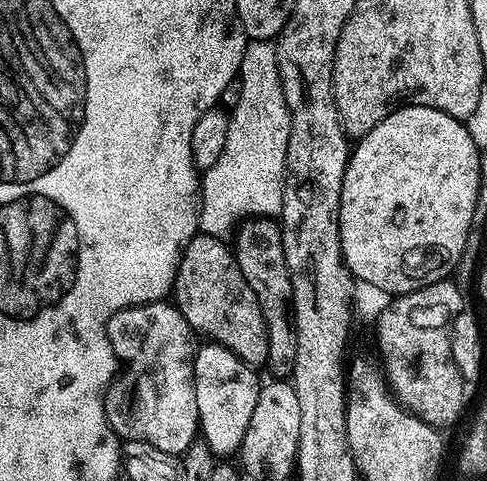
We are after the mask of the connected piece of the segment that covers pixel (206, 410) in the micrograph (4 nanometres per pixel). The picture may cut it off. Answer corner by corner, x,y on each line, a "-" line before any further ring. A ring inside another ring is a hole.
206,342
195,351
194,354
194,389
196,390
196,410
198,411
198,426
200,429
201,439
206,439
206,444
211,448
212,451
218,455
218,458
230,458
230,455
237,453
239,449
241,449
242,443
244,442
244,434
248,430
248,422
252,419
252,414
256,411
256,398
260,398
260,390
262,389
262,384
260,383
260,379
258,380
258,376
253,367
251,365
243,362
239,356
236,354
232,354
232,350
228,350
224,346
220,346
219,344
213,342

